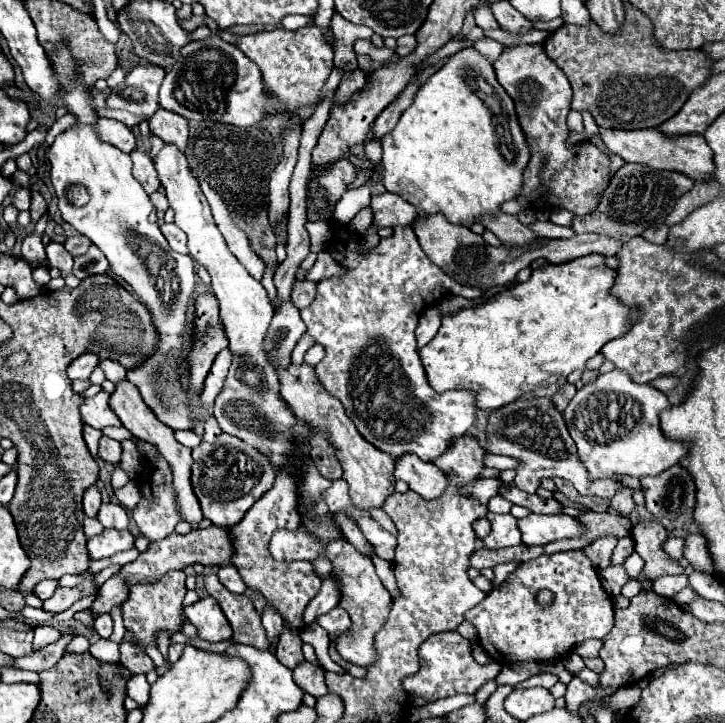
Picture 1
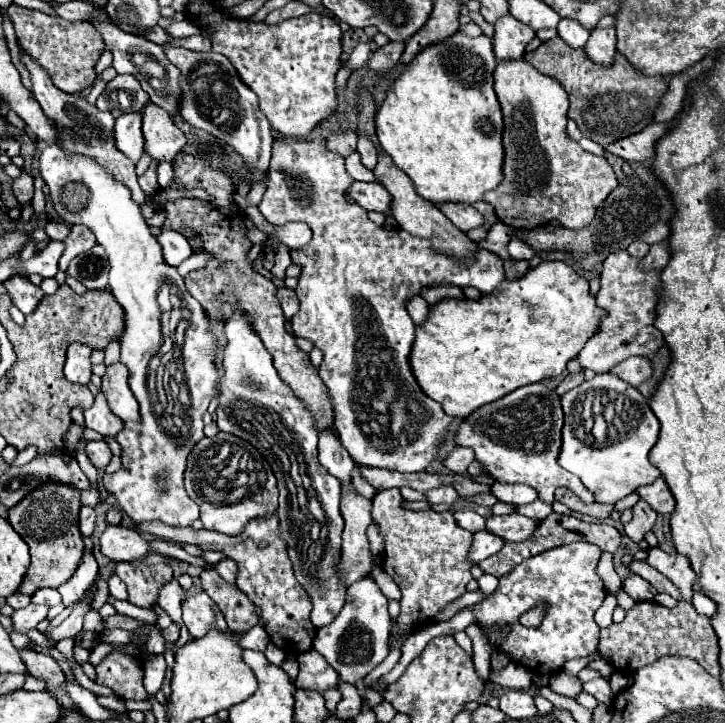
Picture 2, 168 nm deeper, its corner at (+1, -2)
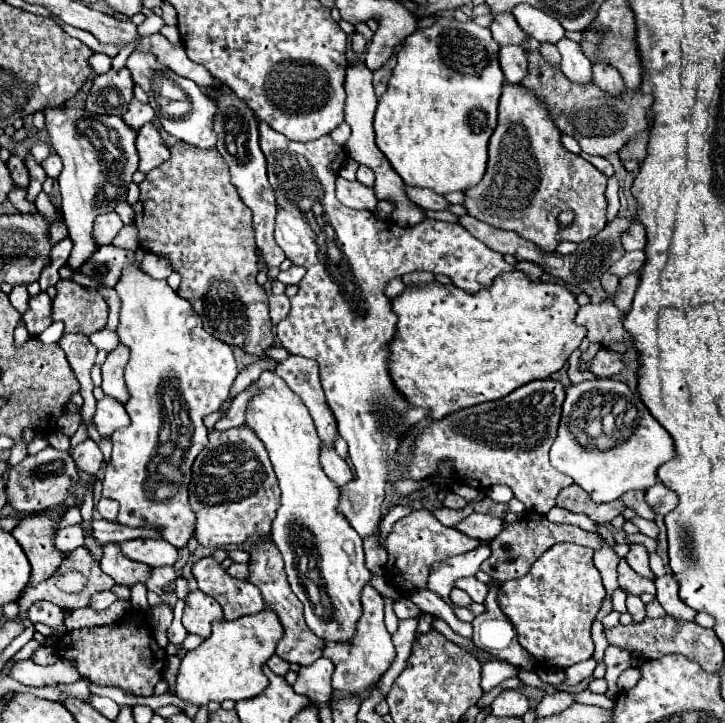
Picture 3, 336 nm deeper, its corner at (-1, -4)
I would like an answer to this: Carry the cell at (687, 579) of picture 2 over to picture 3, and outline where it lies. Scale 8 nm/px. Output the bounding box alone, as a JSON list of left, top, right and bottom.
[654,574,696,622]

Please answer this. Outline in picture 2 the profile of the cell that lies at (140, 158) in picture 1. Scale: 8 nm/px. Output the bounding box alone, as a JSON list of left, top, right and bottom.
[114,112,144,164]

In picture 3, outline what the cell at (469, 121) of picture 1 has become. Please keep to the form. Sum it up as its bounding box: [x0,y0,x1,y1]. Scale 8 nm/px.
[376,18,506,194]

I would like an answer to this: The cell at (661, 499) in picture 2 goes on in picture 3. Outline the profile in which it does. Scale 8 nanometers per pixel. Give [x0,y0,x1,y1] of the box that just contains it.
[646,482,678,516]

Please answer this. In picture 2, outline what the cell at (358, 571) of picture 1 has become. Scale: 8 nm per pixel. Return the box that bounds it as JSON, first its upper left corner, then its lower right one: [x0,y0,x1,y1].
[312,578,392,684]

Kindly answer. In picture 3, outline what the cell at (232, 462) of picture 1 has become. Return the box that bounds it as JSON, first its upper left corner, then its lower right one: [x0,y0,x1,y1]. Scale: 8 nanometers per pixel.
[190,424,280,546]

